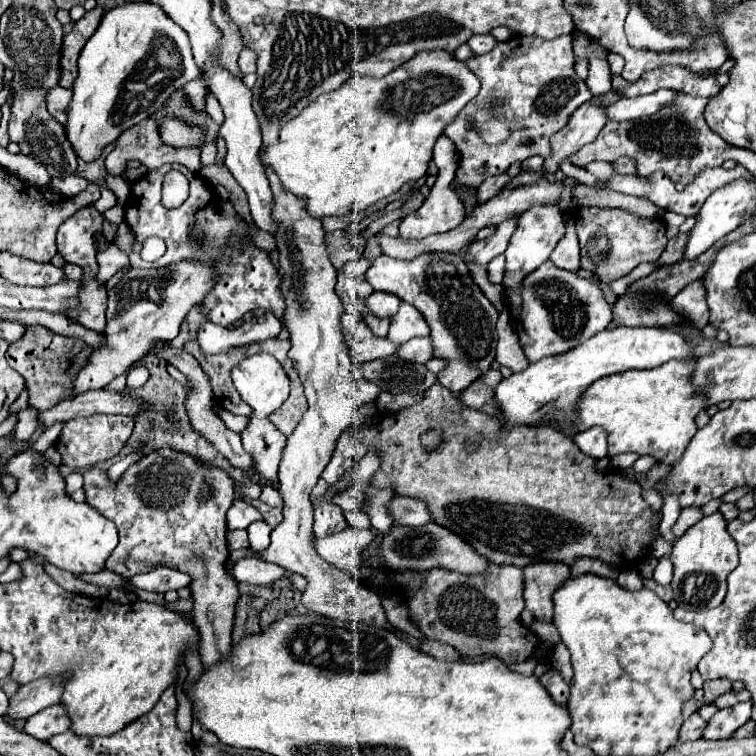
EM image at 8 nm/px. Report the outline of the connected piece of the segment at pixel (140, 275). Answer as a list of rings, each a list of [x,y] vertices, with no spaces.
[[[183,260],[179,264],[159,268],[159,270],[129,270],[125,276],[109,290],[107,302],[107,324],[105,342],[91,350],[91,360],[73,380],[71,394],[83,394],[89,390],[105,388],[113,378],[127,372],[129,366],[139,362],[149,354],[153,344],[171,342],[179,334],[179,326],[187,312],[197,306],[213,288],[217,276],[207,262]]]

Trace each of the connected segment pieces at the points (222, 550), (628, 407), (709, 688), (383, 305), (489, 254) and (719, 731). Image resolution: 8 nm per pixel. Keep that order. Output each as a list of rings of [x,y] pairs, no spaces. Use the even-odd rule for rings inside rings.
[[[167,448],[167,450],[155,450],[155,452],[151,452],[149,456],[143,456],[139,462],[131,464],[131,466],[127,468],[127,472],[123,474],[121,482],[115,484],[115,486],[107,480],[105,472],[99,470],[99,468],[91,468],[91,470],[87,470],[83,476],[85,476],[85,486],[83,486],[83,488],[85,488],[85,494],[87,494],[87,502],[89,502],[89,506],[93,506],[101,516],[105,516],[107,520],[111,520],[111,522],[117,526],[117,530],[119,530],[119,544],[117,544],[117,548],[113,550],[113,554],[107,558],[105,568],[111,570],[111,572],[115,572],[115,574],[119,574],[119,576],[123,576],[125,580],[129,580],[129,578],[135,576],[135,574],[149,572],[149,570],[153,570],[153,566],[163,566],[163,564],[167,564],[167,566],[171,566],[171,568],[177,568],[177,570],[181,570],[181,572],[187,572],[187,574],[193,578],[193,582],[191,582],[189,588],[191,588],[191,598],[195,600],[195,608],[193,608],[195,626],[199,628],[199,634],[201,634],[201,662],[203,662],[203,666],[213,666],[213,664],[217,664],[219,660],[223,660],[223,658],[227,656],[229,648],[231,648],[231,630],[233,630],[235,602],[237,602],[237,598],[239,598],[237,582],[235,582],[235,580],[227,574],[227,570],[225,570],[225,560],[229,558],[227,540],[225,540],[225,532],[227,532],[227,518],[225,518],[225,514],[227,514],[229,506],[233,504],[233,478],[231,478],[227,472],[219,470],[219,468],[205,468],[205,466],[201,466],[193,456],[187,456],[187,454],[181,454],[181,452],[175,452],[175,450],[169,450],[169,448]],[[203,480],[211,480],[213,498],[209,498],[209,500],[201,500]]]
[[[671,360],[659,368],[627,370],[627,372],[605,376],[605,378],[593,382],[577,400],[577,430],[583,432],[593,426],[605,428],[611,456],[623,454],[623,452],[637,452],[639,456],[649,454],[657,462],[663,462],[669,466],[675,464],[681,458],[681,454],[685,452],[689,440],[695,436],[695,432],[697,432],[695,416],[699,410],[703,410],[703,396],[691,384],[693,366],[695,366],[695,360],[691,360],[691,362]]]
[[[725,678],[705,682],[705,684],[703,684],[705,700],[707,700],[707,702],[713,702],[713,700],[715,700],[717,696],[721,696],[725,690],[731,690],[731,686],[733,686],[733,682],[731,682],[731,680],[725,680]]]
[[[373,292],[371,296],[367,296],[363,300],[363,304],[369,310],[369,314],[373,314],[377,318],[391,318],[399,310],[401,300],[387,292]]]
[[[517,216],[513,220],[505,220],[505,224],[497,226],[493,236],[489,236],[485,240],[477,240],[469,246],[467,260],[475,262],[475,264],[481,264],[481,266],[487,266],[491,258],[505,252],[505,248],[509,244],[509,238],[513,236],[515,228],[517,228]]]
[[[741,702],[735,704],[731,708],[723,708],[717,710],[705,724],[705,732],[703,738],[705,740],[725,740],[733,734],[733,730],[737,730],[739,726],[743,726],[749,718],[751,718],[751,702]]]

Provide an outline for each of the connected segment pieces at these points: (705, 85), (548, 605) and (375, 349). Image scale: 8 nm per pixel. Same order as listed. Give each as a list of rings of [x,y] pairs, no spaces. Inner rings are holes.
[[[665,66],[655,68],[653,72],[645,72],[637,82],[627,82],[621,76],[613,76],[613,88],[623,90],[625,96],[639,96],[639,94],[651,94],[659,88],[669,88],[675,92],[685,92],[691,96],[717,96],[721,92],[721,86],[715,80],[717,72],[687,72],[687,68],[677,66]]]
[[[537,562],[523,568],[525,574],[525,610],[529,610],[537,620],[551,622],[553,618],[553,592],[571,576],[567,564]]]
[[[343,314],[341,328],[343,328],[343,336],[347,340],[349,352],[355,358],[355,362],[369,362],[375,358],[385,358],[385,356],[395,354],[395,350],[399,348],[387,338],[375,338],[361,316],[347,318],[347,314]]]

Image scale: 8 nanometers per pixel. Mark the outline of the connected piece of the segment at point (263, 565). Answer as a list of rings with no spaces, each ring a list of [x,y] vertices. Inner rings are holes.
[[[241,558],[235,562],[233,570],[229,572],[237,582],[249,584],[269,584],[285,576],[285,570],[277,564],[259,560],[259,558]]]

